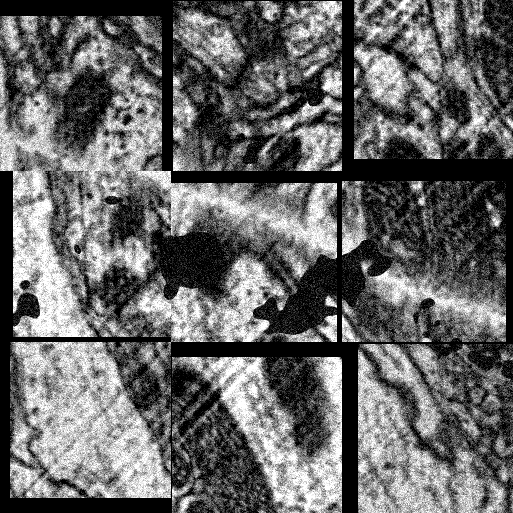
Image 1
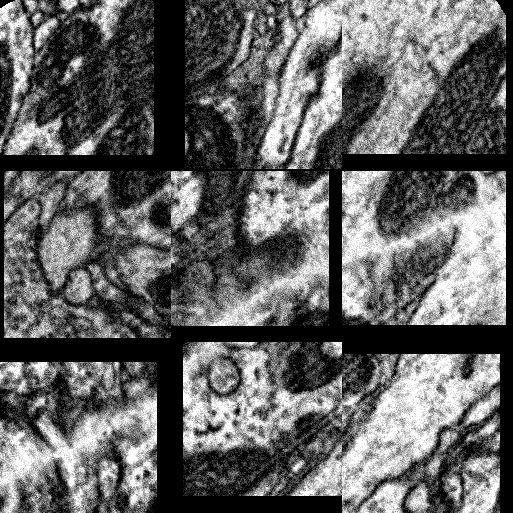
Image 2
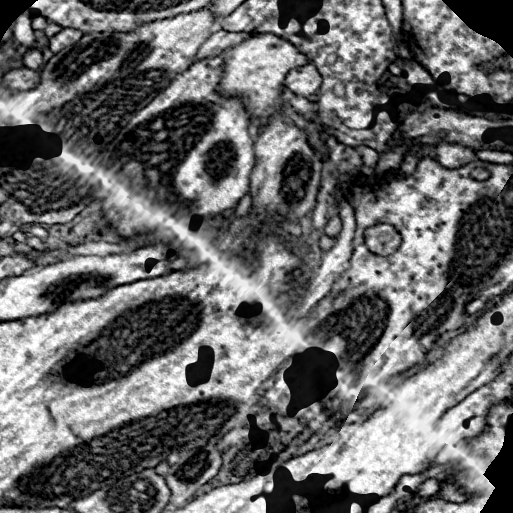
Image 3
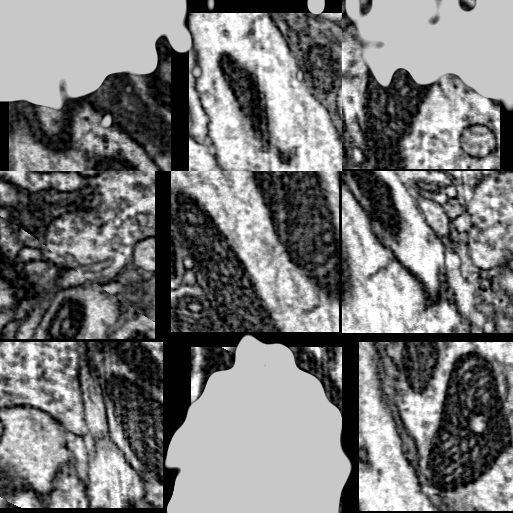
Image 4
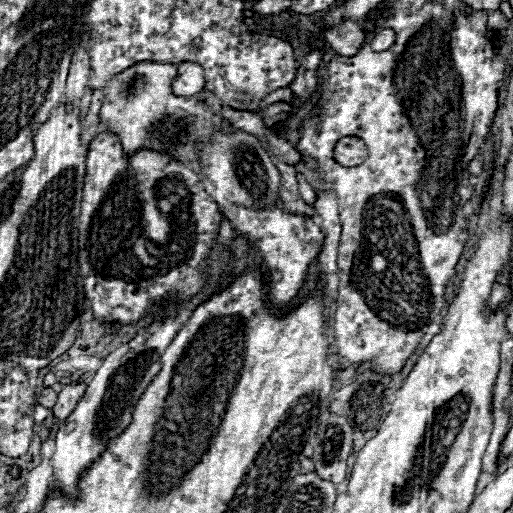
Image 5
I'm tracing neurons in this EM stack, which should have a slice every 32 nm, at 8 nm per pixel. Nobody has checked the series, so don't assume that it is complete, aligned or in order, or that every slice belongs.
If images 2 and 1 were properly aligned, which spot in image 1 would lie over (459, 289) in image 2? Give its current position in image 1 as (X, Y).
(101, 396)

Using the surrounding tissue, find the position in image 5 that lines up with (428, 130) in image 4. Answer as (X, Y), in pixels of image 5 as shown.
(400, 141)

